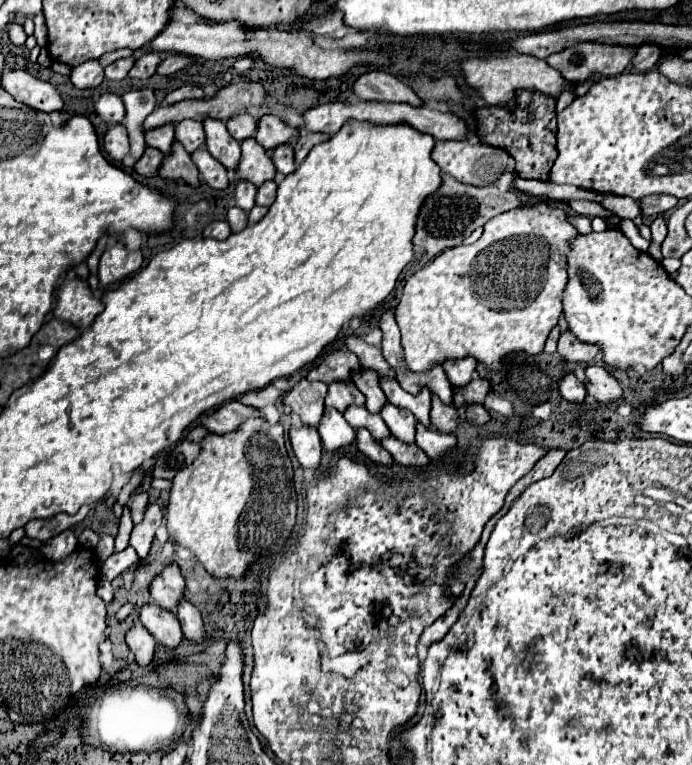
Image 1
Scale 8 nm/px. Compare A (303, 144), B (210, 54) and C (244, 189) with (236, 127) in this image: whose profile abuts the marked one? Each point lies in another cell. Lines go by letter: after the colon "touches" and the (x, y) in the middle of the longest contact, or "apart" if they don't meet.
A: apart
B: apart
C: apart

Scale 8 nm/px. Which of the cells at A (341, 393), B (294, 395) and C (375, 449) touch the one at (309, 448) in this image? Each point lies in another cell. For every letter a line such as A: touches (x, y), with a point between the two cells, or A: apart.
A: apart
B: touches (309, 426)
C: apart

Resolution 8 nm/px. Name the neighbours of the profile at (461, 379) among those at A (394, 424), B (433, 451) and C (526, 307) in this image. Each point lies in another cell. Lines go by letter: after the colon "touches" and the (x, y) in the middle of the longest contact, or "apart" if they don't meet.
A: apart
B: apart
C: touches (462, 359)

